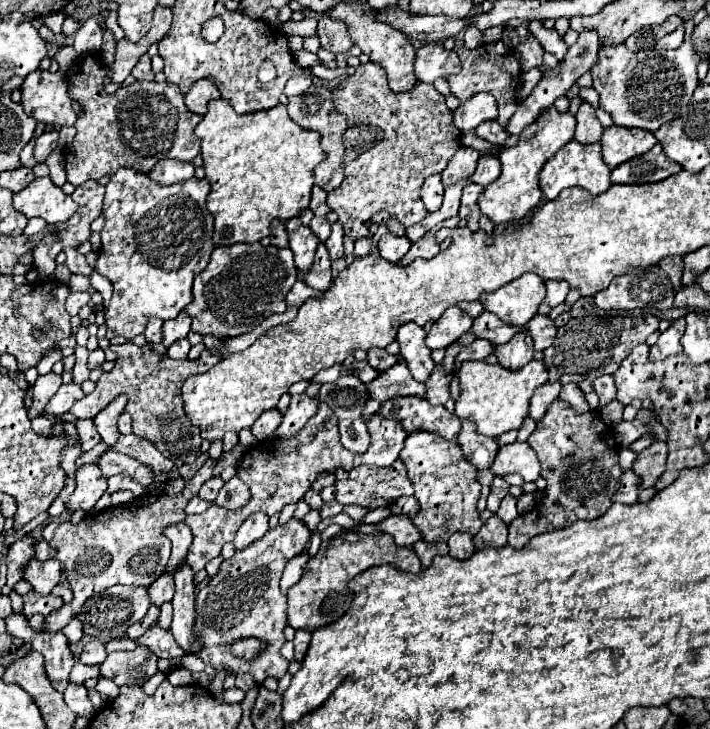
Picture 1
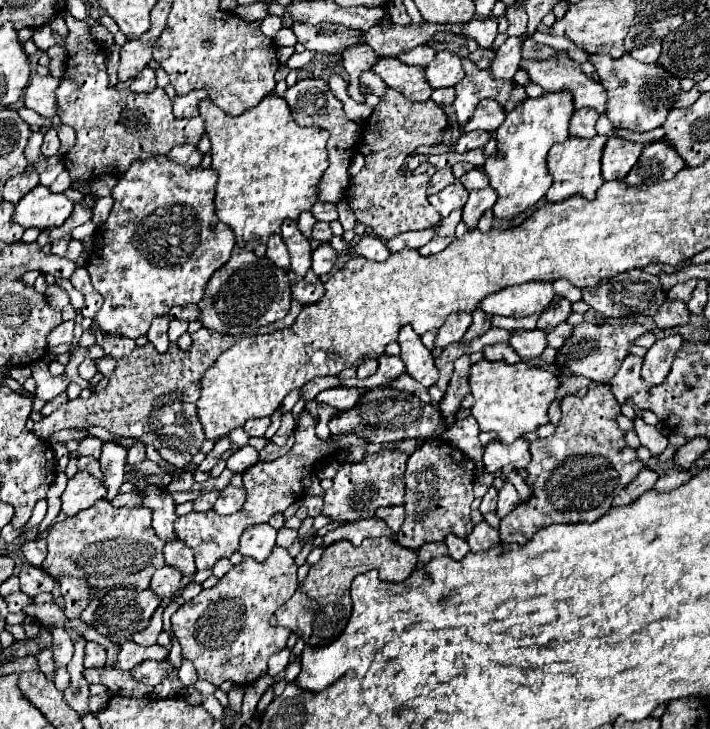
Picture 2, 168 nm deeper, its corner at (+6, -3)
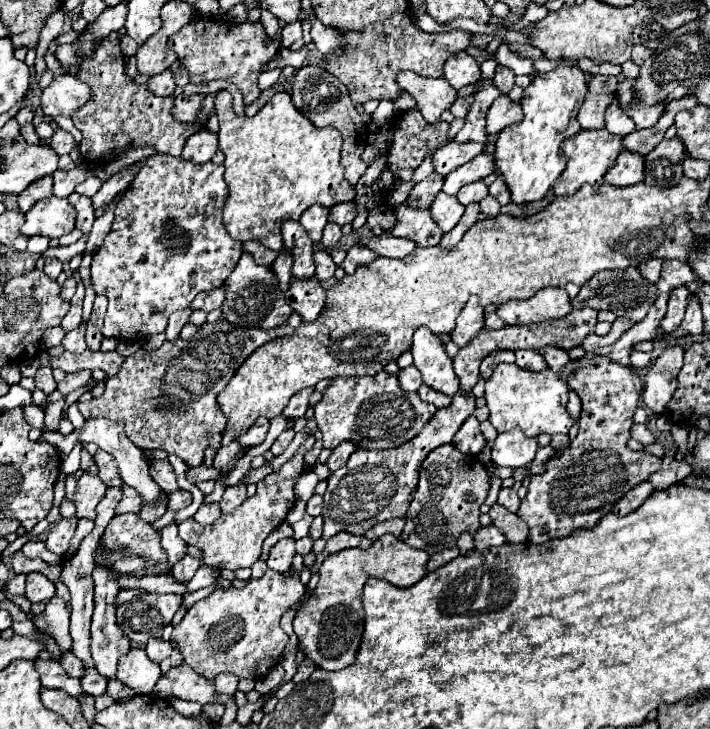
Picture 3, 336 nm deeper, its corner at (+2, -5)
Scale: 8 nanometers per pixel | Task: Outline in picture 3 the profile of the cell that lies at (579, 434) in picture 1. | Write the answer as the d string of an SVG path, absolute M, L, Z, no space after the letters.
M594 357L590 363L572 371L568 387L582 401L580 433L568 447L556 451L542 475L530 477L528 495L518 509L520 519L530 525L530 543L566 537L576 529L594 529L600 517L610 513L628 489L646 481L662 463L660 457L628 447L632 417L644 389L644 379L634 369L622 367L608 357Z

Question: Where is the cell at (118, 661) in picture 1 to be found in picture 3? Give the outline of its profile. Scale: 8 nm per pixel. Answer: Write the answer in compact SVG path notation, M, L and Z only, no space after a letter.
M180 665L180 667L170 669L170 673L164 675L156 683L156 687L154 687L154 695L156 697L166 699L170 693L174 697L178 697L178 699L198 701L202 705L216 703L216 697L218 697L214 681L198 675L188 665Z

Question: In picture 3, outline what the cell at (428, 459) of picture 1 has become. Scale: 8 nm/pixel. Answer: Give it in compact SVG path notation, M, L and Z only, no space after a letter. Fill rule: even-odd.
M454 445L434 449L422 463L418 489L406 513L406 527L400 539L414 549L426 551L428 555L454 547L460 533L468 531L474 535L480 529L480 505L486 501L490 485L490 473L478 461L478 457L464 455L456 451ZM468 493L476 495L476 501L466 501Z

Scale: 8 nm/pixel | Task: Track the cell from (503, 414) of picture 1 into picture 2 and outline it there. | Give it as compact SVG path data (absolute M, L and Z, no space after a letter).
M480 359L480 363L470 367L468 385L474 397L470 413L476 417L480 431L494 431L502 443L512 443L524 433L534 431L538 425L548 423L546 409L554 401L554 391L560 385L560 379L550 371L526 365L524 361L508 365Z

